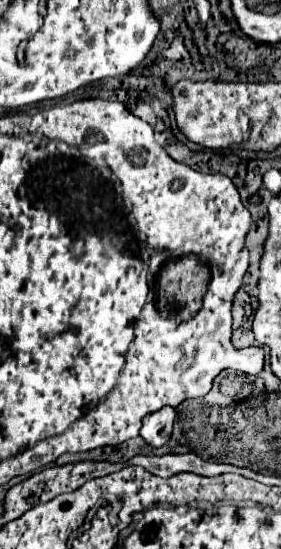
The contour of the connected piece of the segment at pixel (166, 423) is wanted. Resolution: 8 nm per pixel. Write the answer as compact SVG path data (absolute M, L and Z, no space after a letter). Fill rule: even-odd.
M165 407L165 409L157 411L157 413L151 413L143 421L141 437L151 447L163 447L169 441L169 437L171 437L173 421L175 421L175 409L173 407Z

